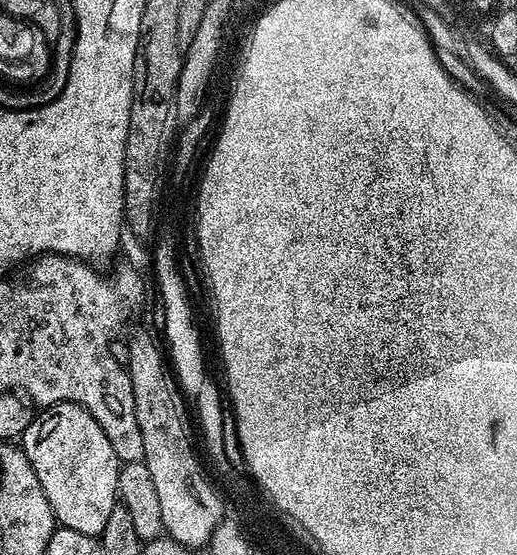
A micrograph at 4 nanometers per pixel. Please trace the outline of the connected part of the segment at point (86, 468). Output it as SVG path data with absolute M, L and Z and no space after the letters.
M57 403L51 407L41 408L31 418L28 429L23 433L20 446L28 457L32 469L36 469L36 477L40 477L40 485L44 489L44 497L48 497L48 505L52 505L55 520L68 529L76 529L76 533L88 533L101 536L108 516L119 502L118 469L119 461L116 449L108 437L104 437L104 429L96 425L92 413L75 403Z

